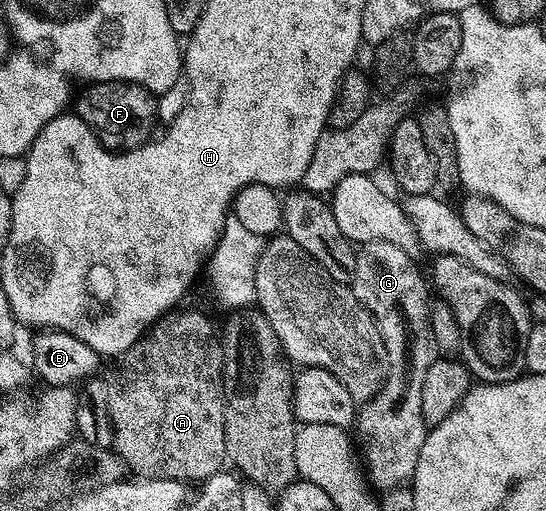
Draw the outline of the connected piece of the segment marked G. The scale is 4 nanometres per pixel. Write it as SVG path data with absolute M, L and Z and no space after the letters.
M375 239L361 244L357 252L352 290L367 313L374 318L374 324L384 341L388 370L381 391L365 400L357 412L356 439L371 488L387 493L409 484L414 478L428 430L424 409L420 409L420 392L424 389L424 376L432 361L439 358L440 352L432 337L430 324L432 291L427 276L425 279L418 272L412 256L396 245Z

